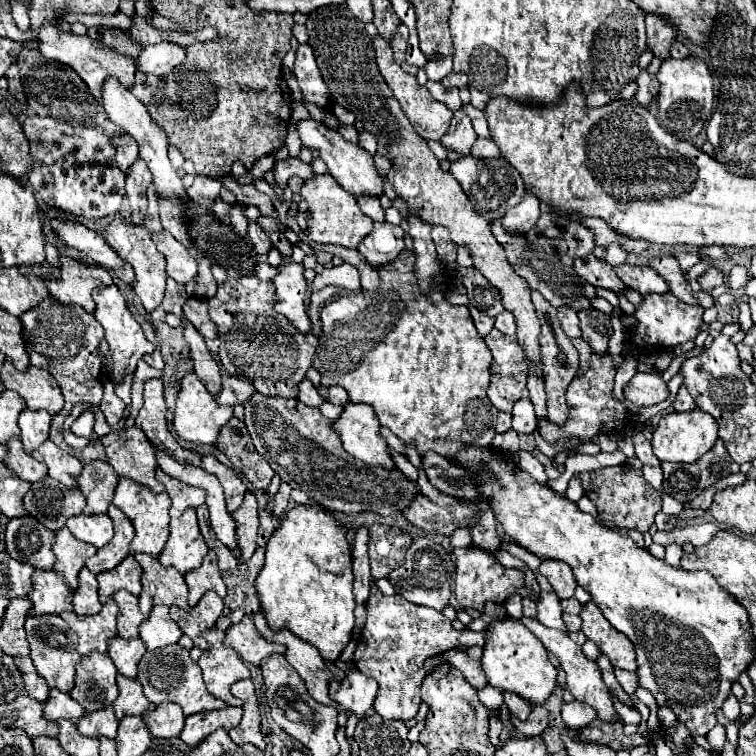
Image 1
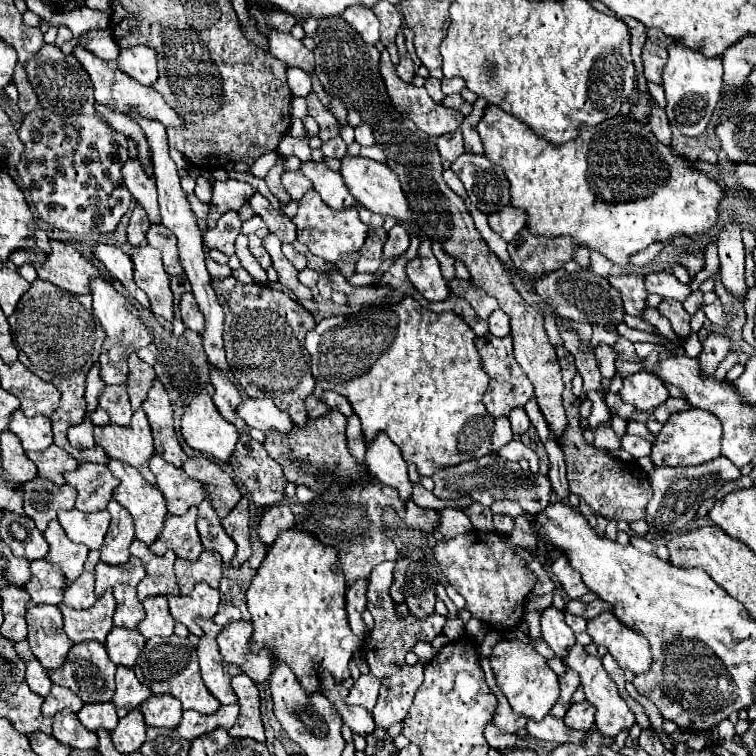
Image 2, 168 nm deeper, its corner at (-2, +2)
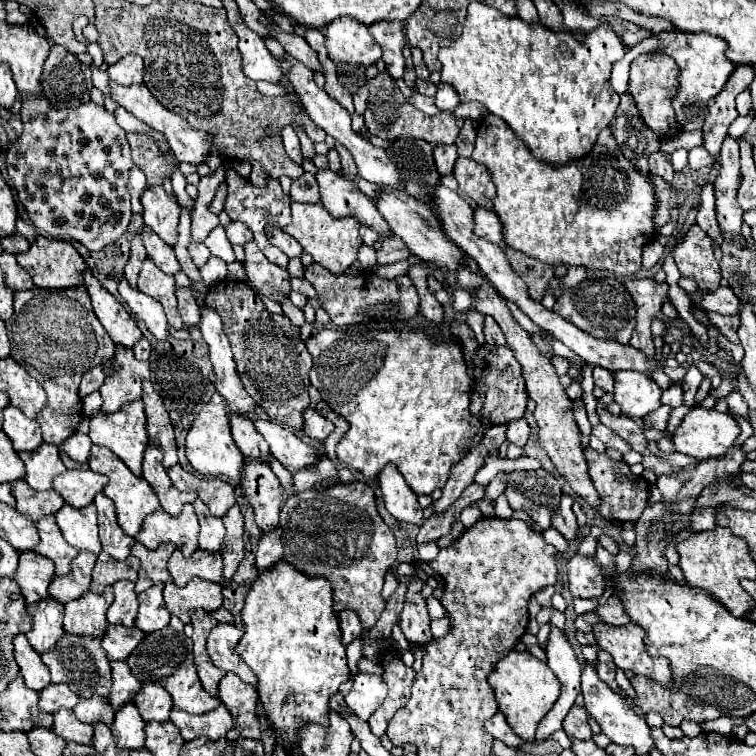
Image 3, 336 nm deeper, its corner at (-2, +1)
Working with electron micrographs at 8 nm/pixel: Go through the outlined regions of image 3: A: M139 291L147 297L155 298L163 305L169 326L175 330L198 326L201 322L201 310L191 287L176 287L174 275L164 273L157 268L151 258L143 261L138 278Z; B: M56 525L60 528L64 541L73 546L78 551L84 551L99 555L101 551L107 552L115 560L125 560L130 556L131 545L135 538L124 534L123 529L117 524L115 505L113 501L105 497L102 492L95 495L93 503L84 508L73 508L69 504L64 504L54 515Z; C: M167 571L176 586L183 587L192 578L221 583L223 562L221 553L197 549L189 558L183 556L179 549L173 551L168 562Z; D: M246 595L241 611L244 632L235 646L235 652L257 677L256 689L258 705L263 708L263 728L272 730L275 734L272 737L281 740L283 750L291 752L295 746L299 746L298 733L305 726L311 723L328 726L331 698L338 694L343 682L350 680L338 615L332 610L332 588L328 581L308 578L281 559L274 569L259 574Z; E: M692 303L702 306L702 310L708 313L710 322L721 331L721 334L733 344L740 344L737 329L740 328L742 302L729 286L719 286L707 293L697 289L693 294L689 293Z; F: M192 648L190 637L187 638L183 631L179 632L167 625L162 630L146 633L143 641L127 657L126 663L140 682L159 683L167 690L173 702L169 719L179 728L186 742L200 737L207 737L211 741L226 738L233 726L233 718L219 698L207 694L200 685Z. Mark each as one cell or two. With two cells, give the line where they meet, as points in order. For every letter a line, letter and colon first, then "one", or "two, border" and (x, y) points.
A: two, border (176, 287), (174, 293), (177, 300), (177, 312), (184, 326)
B: two, border (91, 503), (95, 506), (97, 532), (102, 550)
C: one
D: one
E: two, border (708, 313), (715, 312), (738, 317)
F: two, border (221, 703), (205, 713), (198, 714), (173, 707)

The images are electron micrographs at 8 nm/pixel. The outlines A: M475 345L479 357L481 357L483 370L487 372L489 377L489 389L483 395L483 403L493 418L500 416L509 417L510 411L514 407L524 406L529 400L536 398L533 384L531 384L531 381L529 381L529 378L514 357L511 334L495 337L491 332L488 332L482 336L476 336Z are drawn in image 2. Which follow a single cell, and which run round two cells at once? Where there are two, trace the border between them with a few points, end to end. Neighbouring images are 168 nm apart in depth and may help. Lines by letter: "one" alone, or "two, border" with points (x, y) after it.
A: one

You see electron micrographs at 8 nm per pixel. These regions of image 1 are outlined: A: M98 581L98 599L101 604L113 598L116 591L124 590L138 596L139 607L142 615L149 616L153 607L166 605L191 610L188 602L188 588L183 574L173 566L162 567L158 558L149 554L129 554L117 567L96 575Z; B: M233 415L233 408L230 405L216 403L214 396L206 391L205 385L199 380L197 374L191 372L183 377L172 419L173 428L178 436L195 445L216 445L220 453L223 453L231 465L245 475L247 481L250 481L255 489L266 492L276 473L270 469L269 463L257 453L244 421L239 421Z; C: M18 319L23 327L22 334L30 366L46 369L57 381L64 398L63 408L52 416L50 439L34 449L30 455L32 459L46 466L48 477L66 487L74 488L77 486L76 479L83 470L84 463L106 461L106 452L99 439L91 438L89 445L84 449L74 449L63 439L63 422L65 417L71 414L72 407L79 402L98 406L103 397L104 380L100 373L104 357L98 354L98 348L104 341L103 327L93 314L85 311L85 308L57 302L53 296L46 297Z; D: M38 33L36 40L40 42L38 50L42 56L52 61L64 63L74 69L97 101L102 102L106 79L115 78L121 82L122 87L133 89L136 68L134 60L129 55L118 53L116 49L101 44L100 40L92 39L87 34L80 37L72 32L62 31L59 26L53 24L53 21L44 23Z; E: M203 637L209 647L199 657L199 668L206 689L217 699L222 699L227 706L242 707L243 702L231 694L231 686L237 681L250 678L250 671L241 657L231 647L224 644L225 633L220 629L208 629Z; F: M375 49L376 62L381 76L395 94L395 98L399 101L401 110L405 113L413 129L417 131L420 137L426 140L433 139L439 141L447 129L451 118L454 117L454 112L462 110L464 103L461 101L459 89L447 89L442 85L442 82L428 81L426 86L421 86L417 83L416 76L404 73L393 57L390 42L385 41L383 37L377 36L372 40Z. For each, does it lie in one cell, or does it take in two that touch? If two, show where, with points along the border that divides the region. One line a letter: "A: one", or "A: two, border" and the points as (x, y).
A: two, border (133, 555), (141, 570), (139, 579), (141, 590), (138, 596)
B: two, border (233, 417), (220, 429), (216, 444)
C: two, border (49, 439), (66, 452), (83, 463)
D: one
E: one
F: two, border (426, 85), (426, 89), (430, 94), (444, 103), (453, 112)

